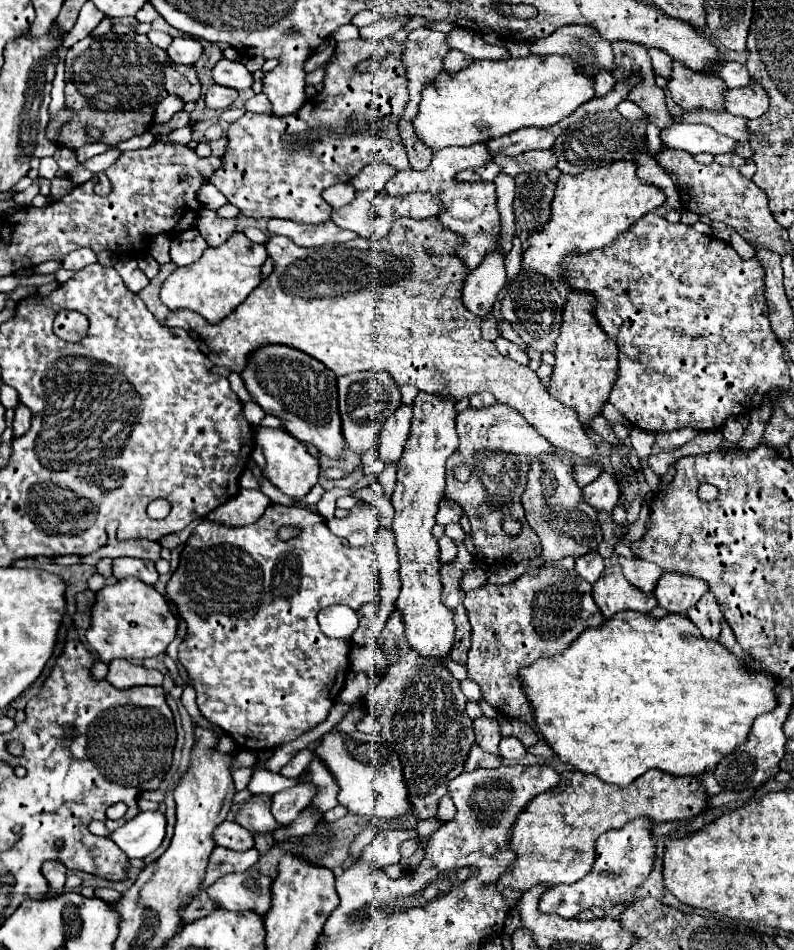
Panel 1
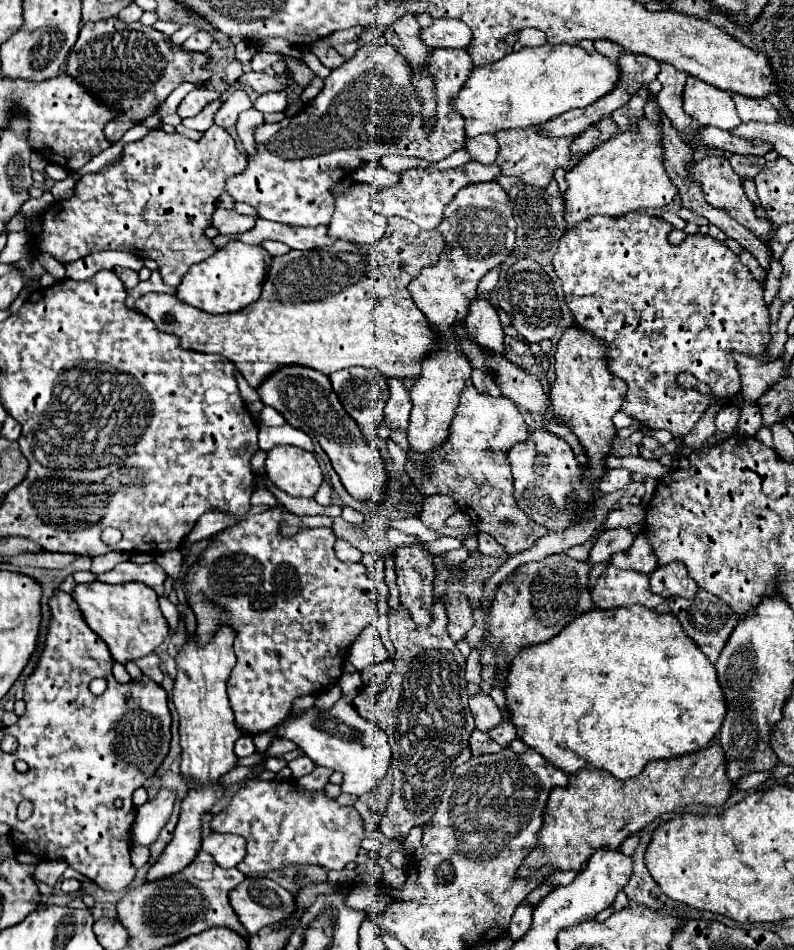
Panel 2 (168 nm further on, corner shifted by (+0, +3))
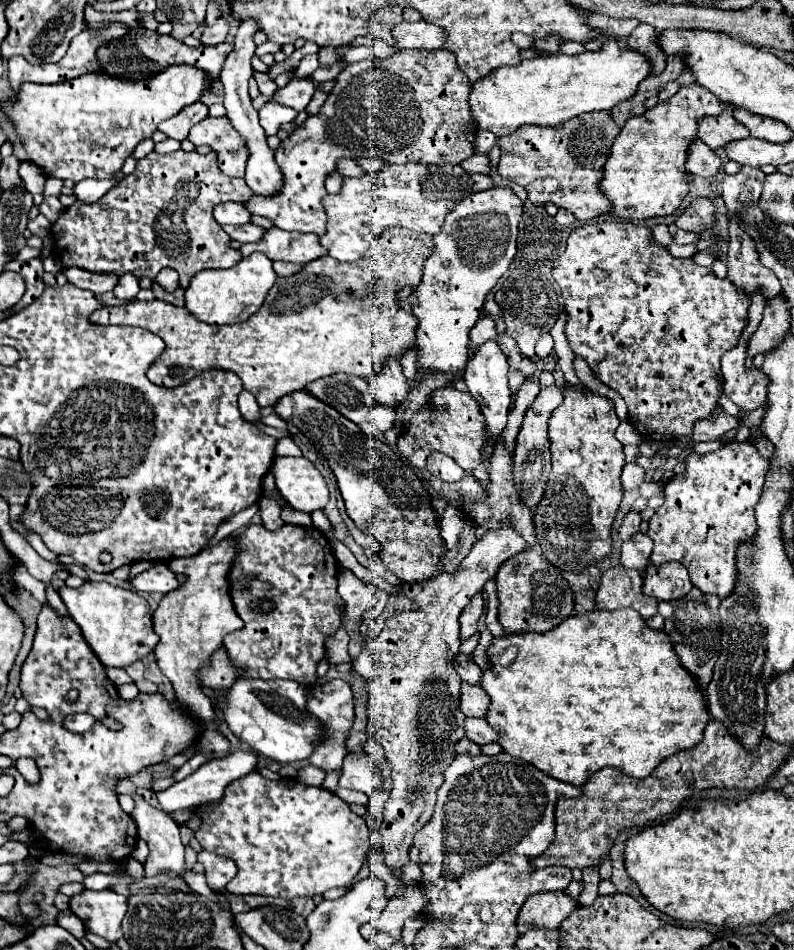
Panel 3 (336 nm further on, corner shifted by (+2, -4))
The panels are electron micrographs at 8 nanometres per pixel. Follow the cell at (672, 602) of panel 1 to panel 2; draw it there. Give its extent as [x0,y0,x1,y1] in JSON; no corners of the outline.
[649,561,697,599]

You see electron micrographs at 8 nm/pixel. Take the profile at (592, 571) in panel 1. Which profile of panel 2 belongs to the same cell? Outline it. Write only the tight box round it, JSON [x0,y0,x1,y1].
[589,529,635,565]

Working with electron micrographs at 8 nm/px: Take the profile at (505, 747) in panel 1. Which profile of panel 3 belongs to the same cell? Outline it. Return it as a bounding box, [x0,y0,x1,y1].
[465,718,497,746]

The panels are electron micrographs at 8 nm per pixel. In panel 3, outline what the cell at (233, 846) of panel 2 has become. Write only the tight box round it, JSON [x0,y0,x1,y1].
[197,850,237,892]

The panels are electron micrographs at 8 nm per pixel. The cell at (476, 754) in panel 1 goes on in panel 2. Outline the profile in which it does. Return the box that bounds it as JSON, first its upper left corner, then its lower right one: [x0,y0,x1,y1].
[469,729,503,755]

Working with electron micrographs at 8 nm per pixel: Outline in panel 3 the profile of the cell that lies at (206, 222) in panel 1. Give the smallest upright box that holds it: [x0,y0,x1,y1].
[223,224,263,244]

